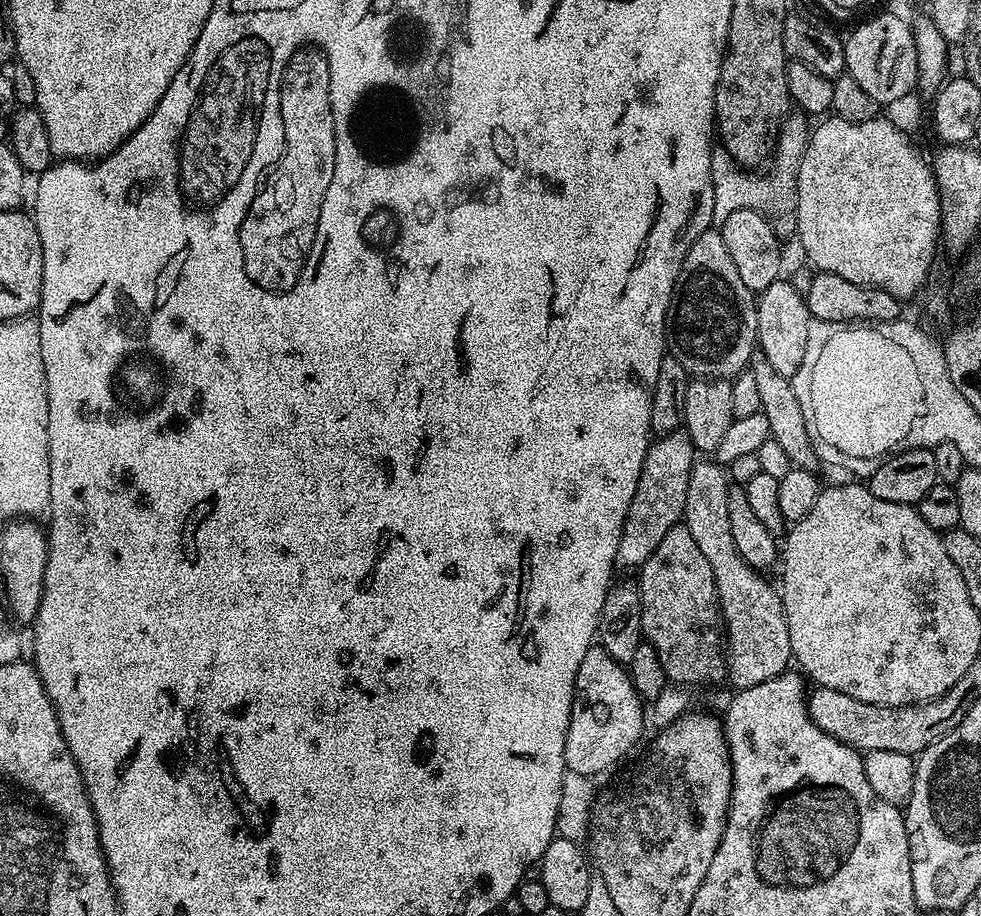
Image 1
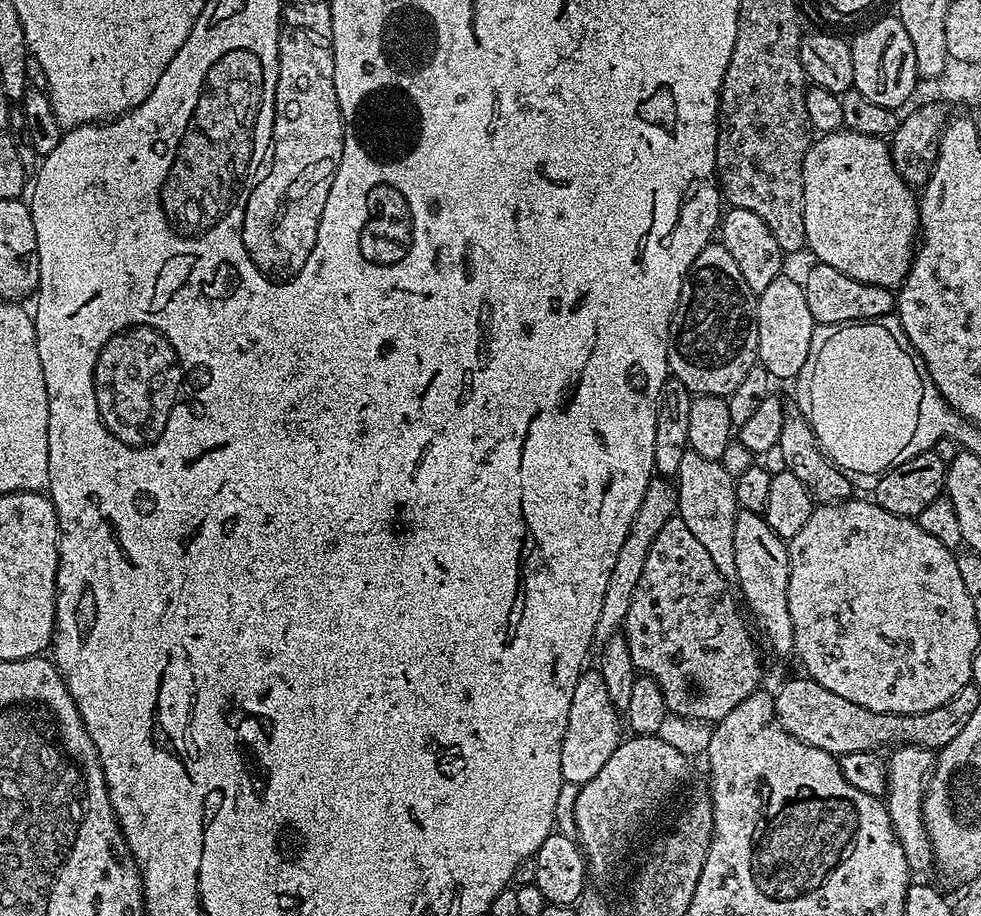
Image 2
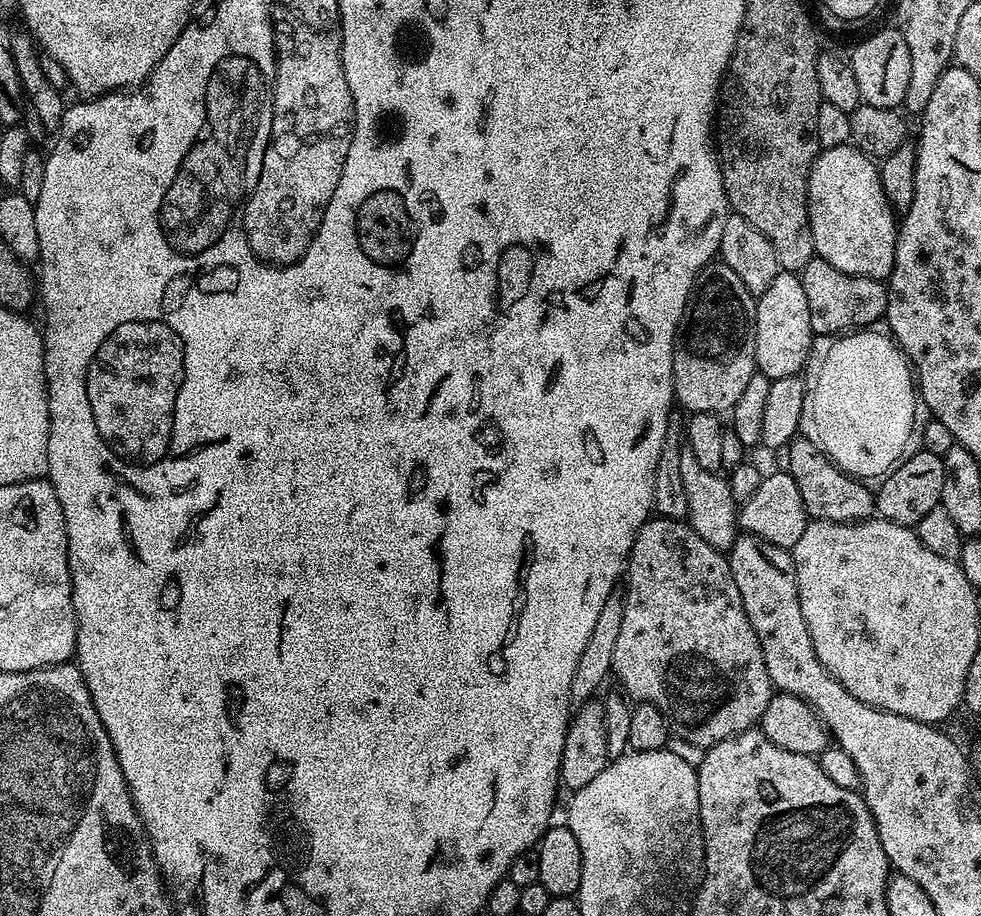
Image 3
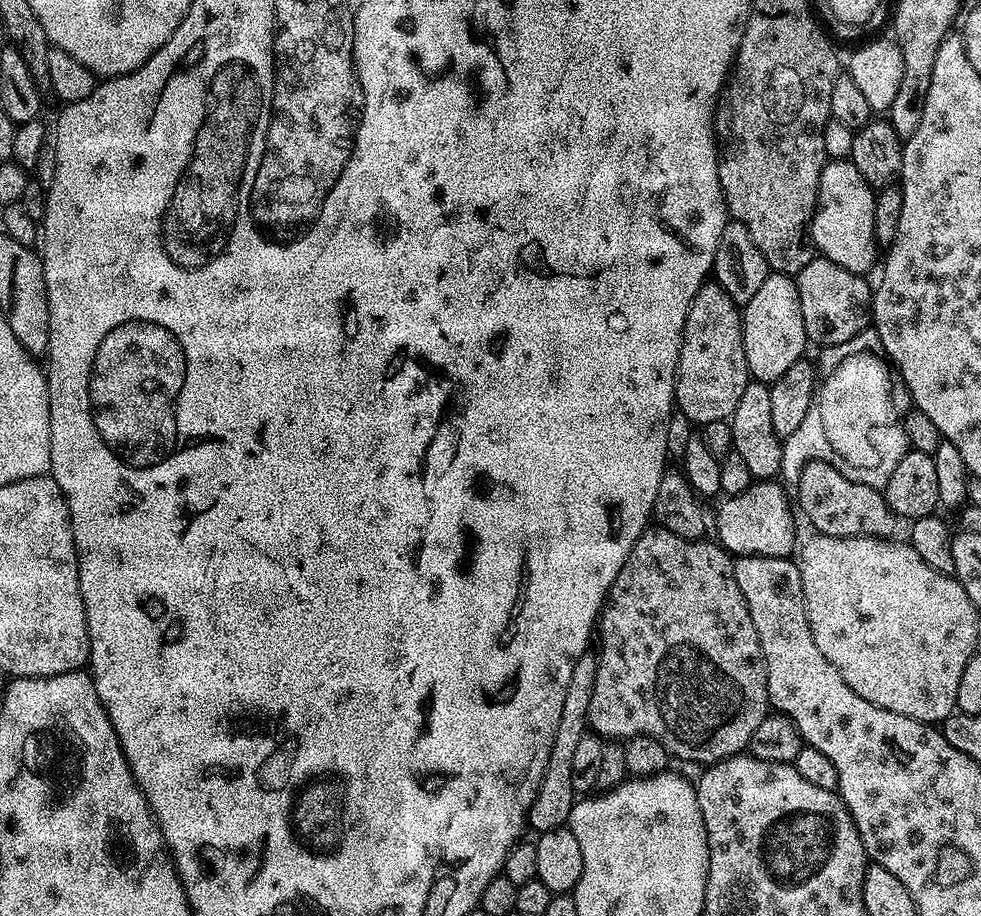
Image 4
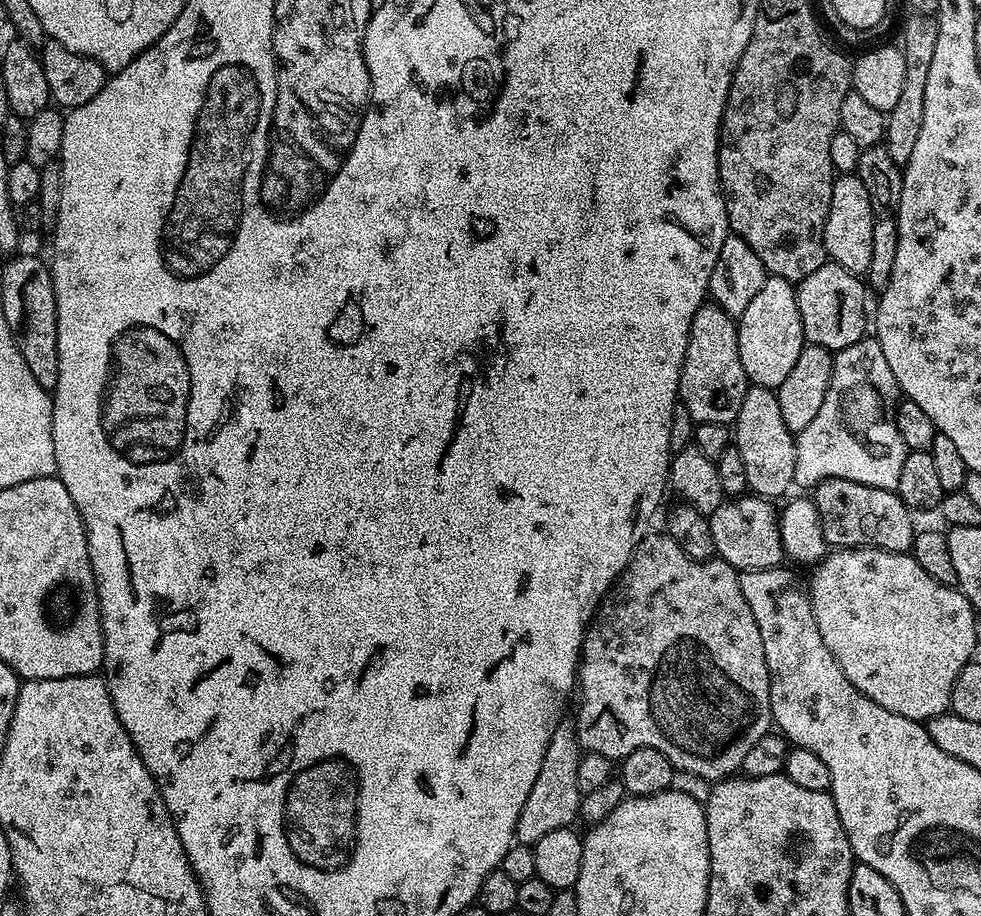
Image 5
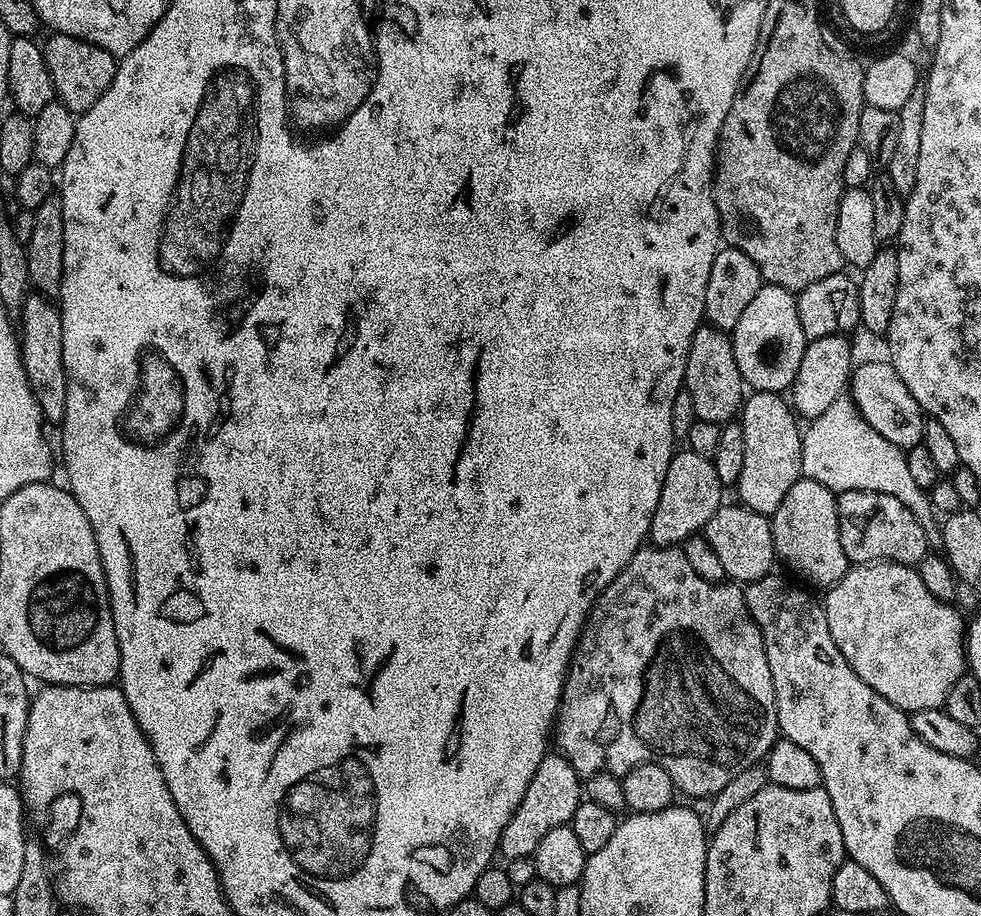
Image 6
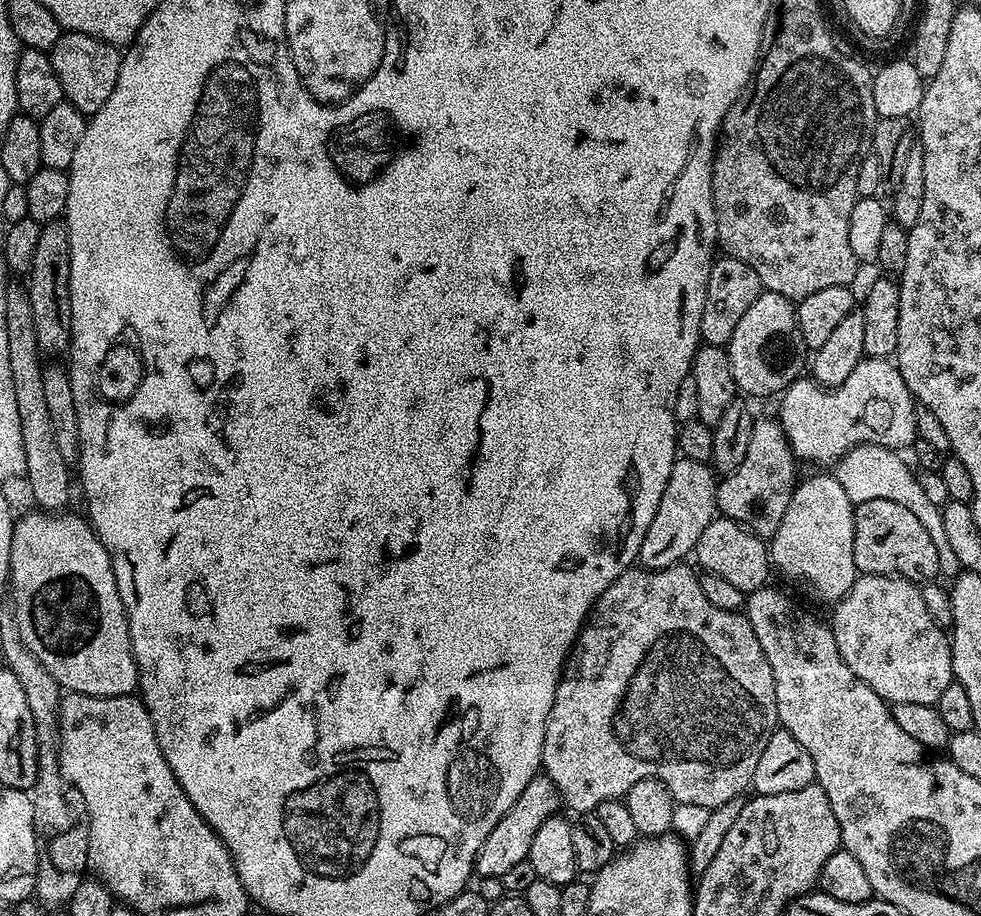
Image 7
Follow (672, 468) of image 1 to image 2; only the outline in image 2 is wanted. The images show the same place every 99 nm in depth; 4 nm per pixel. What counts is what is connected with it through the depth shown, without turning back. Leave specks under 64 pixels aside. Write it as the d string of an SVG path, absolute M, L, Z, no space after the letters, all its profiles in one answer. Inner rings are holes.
M668 478L652 479L650 486L646 486L646 498L642 498L642 506L638 506L638 514L632 519L630 534L626 534L626 542L622 542L622 550L618 550L614 570L610 570L610 578L606 581L606 594L602 594L602 611L598 614L598 626L594 626L594 641L597 645L604 645L623 627L630 610L630 598L634 598L638 578L642 578L642 569L646 567L646 554L650 554L650 546L654 538L658 538L658 530L662 530L662 526L666 526L669 518L677 515L677 512L675 483Z

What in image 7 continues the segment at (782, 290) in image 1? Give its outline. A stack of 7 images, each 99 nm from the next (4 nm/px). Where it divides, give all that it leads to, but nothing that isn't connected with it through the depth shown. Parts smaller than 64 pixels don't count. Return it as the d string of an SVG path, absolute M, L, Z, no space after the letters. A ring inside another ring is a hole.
M761 291L750 310L746 310L746 315L738 321L726 351L736 387L745 397L775 397L783 393L794 381L801 379L803 372L800 371L806 368L806 349L798 330L793 301L782 294Z

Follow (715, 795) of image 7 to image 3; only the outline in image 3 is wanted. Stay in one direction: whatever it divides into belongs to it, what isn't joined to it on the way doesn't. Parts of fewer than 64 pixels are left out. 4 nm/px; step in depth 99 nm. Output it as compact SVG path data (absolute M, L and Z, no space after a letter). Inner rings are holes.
M661 515L649 518L638 530L634 546L628 555L626 579L622 584L622 599L624 601L622 630L618 633L618 642L614 645L611 675L620 679L619 687L625 697L642 704L653 704L668 719L671 735L675 739L677 736L678 739L693 744L694 747L700 748L699 750L712 748L718 742L746 731L759 721L774 693L772 679L762 658L762 646L758 642L758 634L754 634L754 626L750 626L750 618L746 618L746 610L742 606L742 594L738 594L738 582L734 582L734 574L730 570L730 562L725 553L710 546L710 542L698 538L695 530L684 520L668 520Z

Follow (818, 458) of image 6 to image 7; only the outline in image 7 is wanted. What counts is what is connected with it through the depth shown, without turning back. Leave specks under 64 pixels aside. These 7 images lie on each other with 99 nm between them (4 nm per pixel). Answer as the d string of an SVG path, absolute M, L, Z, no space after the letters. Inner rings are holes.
M859 444L857 448L849 448L848 453L836 461L834 475L842 489L846 490L846 497L852 500L853 505L874 502L874 498L882 498L886 502L898 502L898 506L906 506L906 510L910 510L910 514L914 514L914 518L922 522L923 528L929 532L931 540L934 541L934 547L938 549L940 576L955 578L960 575L962 569L946 538L946 529L942 527L941 508L927 500L917 473L915 471L912 473L908 469L907 462L900 456L903 455L891 448L883 448L877 444Z

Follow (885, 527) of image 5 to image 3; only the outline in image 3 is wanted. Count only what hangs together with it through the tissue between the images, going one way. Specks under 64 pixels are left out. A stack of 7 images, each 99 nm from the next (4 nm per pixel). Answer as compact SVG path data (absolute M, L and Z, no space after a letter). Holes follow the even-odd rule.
M801 434L788 443L786 455L786 471L792 475L794 482L798 482L798 491L802 493L802 506L806 506L811 519L855 524L857 520L869 519L875 513L876 498L873 489L868 489L868 484L863 479L843 472L820 452L818 446Z

